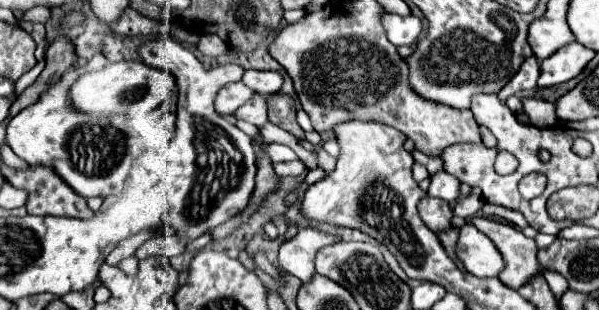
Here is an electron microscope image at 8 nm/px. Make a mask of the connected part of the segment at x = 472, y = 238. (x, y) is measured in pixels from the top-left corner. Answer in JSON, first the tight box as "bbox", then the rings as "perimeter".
{"bbox":[455,222,503,278],"perimeter":[[[469,222],[459,232],[455,254],[463,262],[465,270],[479,278],[497,276],[503,268],[503,260],[495,244]]]}

